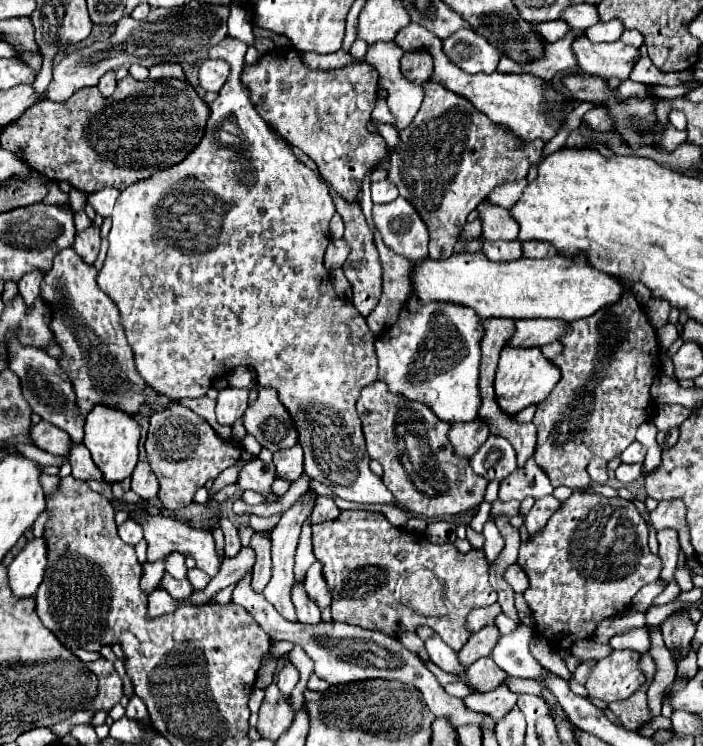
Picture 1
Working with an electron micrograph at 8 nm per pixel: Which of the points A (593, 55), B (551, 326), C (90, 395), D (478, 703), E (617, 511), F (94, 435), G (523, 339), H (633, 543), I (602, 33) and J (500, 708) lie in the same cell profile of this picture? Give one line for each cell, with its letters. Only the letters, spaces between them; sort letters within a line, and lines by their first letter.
A
B G
C
D J
E H
F
I

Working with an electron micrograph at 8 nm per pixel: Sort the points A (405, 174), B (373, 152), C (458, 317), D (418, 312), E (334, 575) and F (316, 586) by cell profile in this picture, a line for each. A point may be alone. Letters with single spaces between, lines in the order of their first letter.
A
B
C D
E
F

